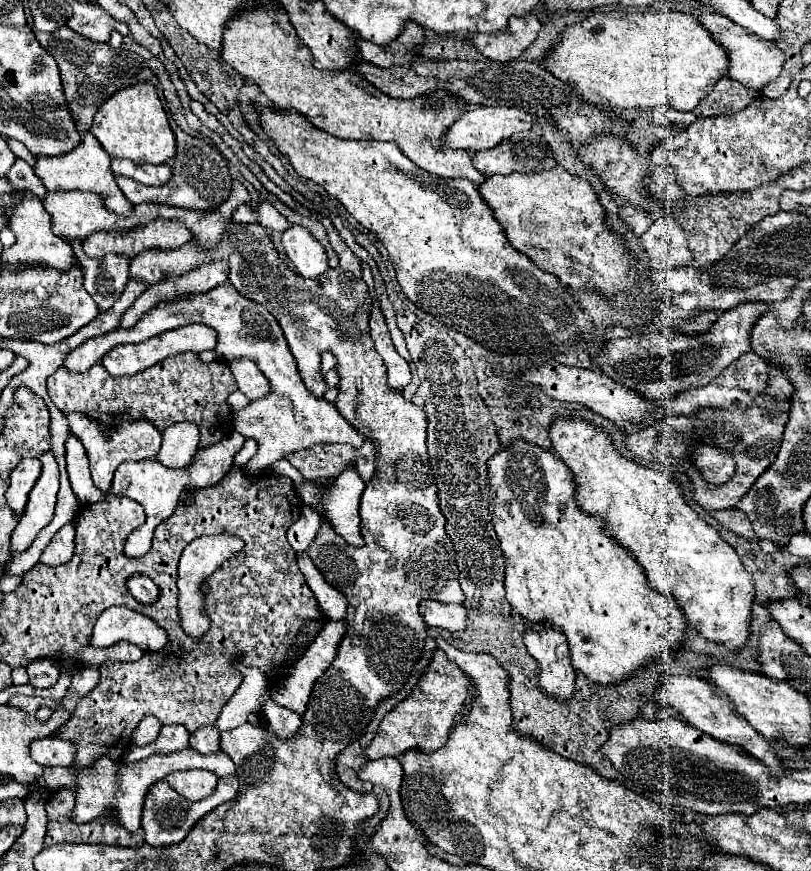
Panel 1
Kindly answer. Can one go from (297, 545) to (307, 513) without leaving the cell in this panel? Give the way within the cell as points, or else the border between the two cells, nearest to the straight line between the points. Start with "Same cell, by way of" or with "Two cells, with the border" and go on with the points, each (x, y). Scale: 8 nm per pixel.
Same cell, by way of (301, 546), (311, 523)

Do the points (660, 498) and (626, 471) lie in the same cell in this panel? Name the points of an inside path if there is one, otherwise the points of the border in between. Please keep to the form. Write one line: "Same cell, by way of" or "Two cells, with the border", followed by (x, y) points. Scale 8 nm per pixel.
Same cell, by way of (640, 489)

